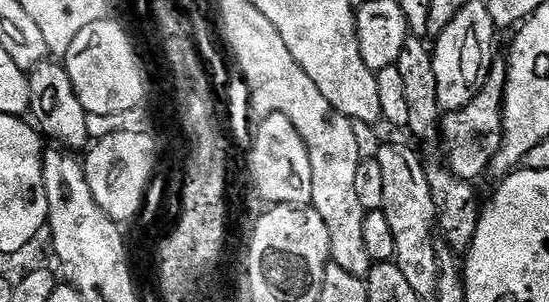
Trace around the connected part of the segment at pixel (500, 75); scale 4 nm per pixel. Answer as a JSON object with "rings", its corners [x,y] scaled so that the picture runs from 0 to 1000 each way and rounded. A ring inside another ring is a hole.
{"rings":[[[905,199],[898,209],[898,235],[883,285],[863,318],[858,344],[840,364],[812,374],[803,397],[800,470],[811,480],[814,546],[820,563],[843,596],[862,603],[869,596],[882,563],[889,566],[898,543],[898,520],[913,487],[913,368],[920,358],[920,281],[927,222],[918,202]]]}

